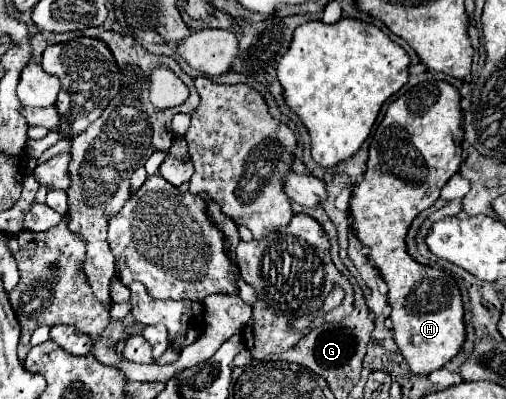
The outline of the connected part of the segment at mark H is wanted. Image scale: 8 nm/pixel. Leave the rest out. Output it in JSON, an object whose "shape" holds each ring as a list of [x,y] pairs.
{"shape":[[[433,79],[405,91],[399,99],[395,99],[389,105],[383,121],[379,123],[369,147],[367,171],[363,175],[363,181],[355,185],[351,197],[351,213],[355,217],[353,229],[359,241],[371,249],[369,257],[373,259],[375,267],[389,285],[389,303],[393,305],[391,311],[393,339],[399,347],[399,353],[407,359],[409,371],[415,375],[433,373],[445,367],[445,363],[449,363],[453,357],[457,357],[463,351],[463,343],[467,335],[463,293],[459,289],[459,283],[443,269],[417,263],[407,253],[407,243],[405,243],[413,219],[439,199],[443,185],[459,171],[463,163],[461,143],[457,141],[457,133],[461,133],[461,117],[463,117],[461,93],[457,87],[453,87],[447,81]]]}

